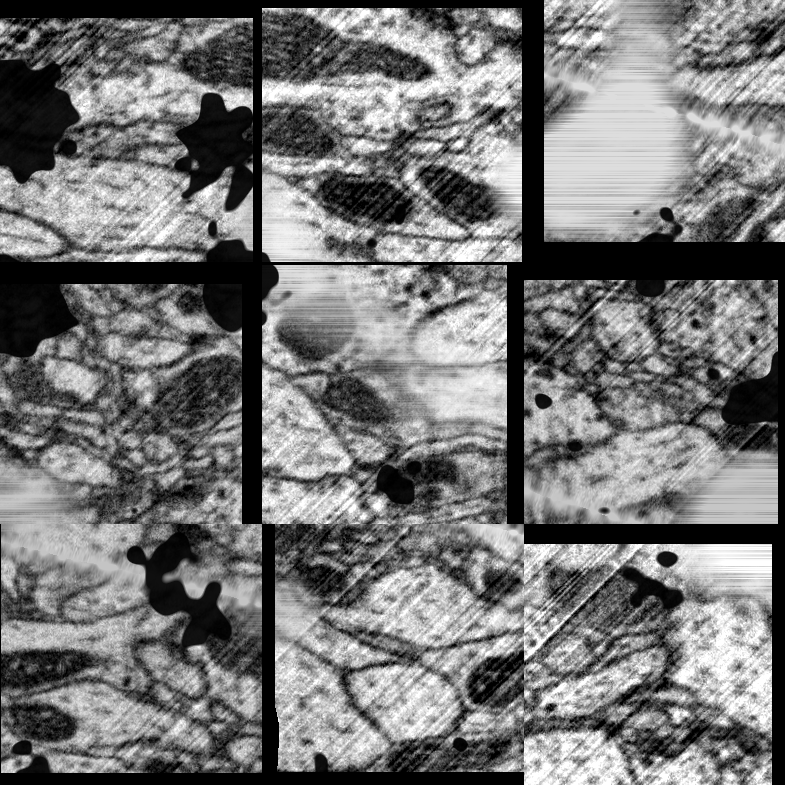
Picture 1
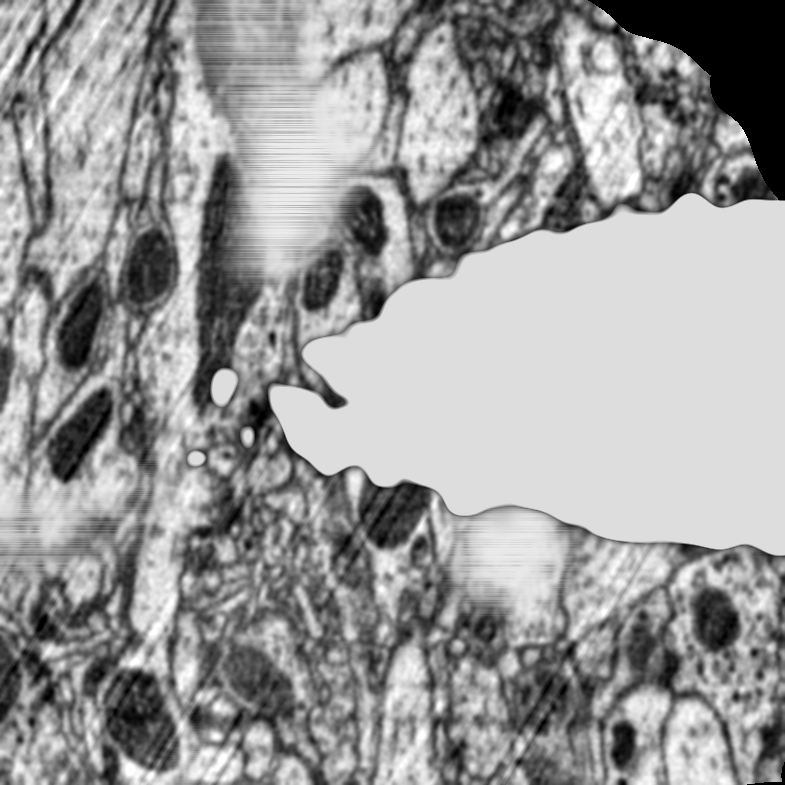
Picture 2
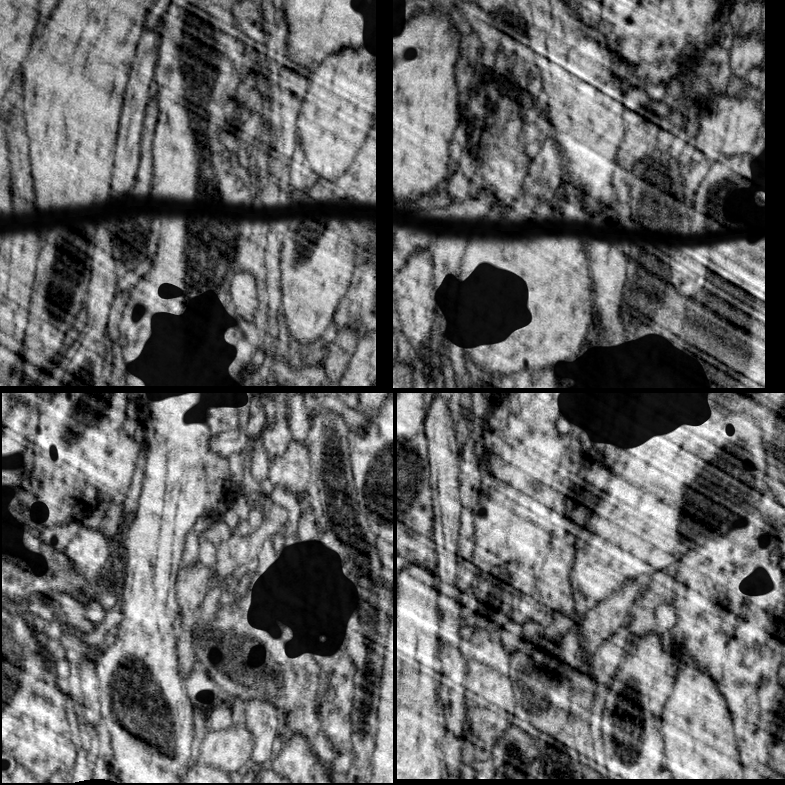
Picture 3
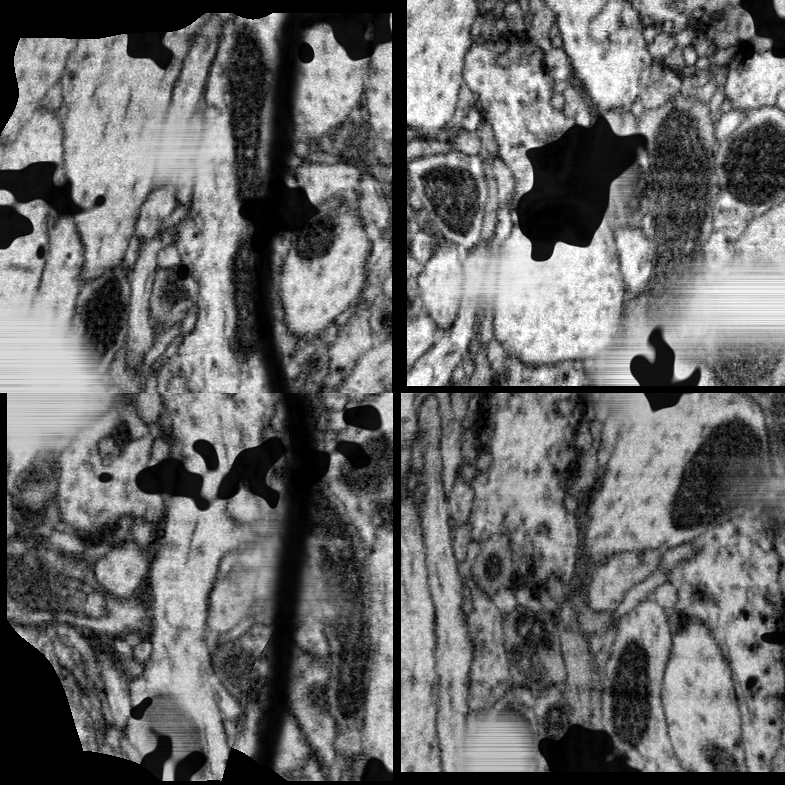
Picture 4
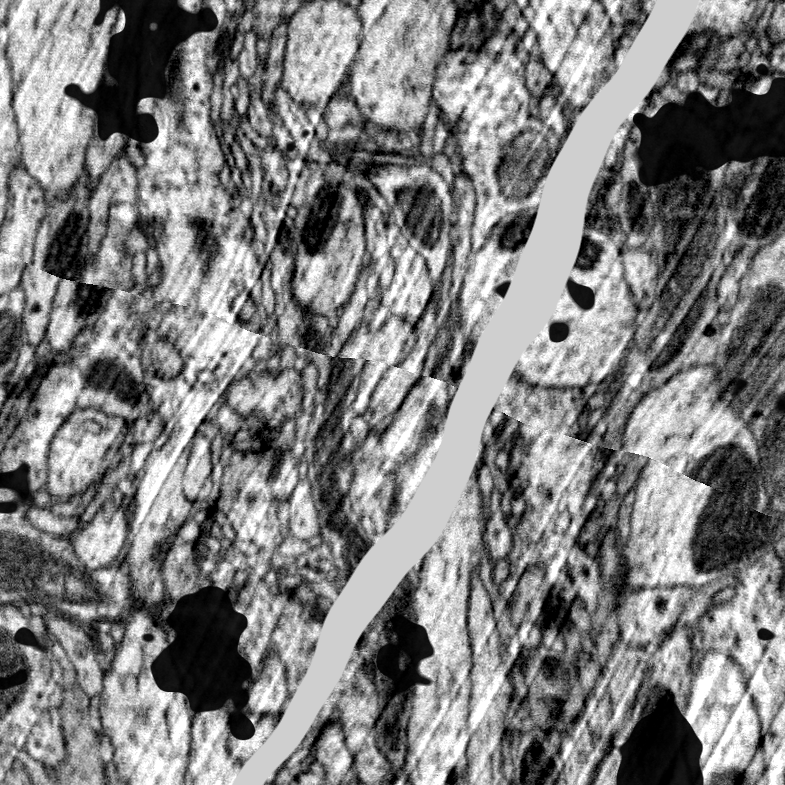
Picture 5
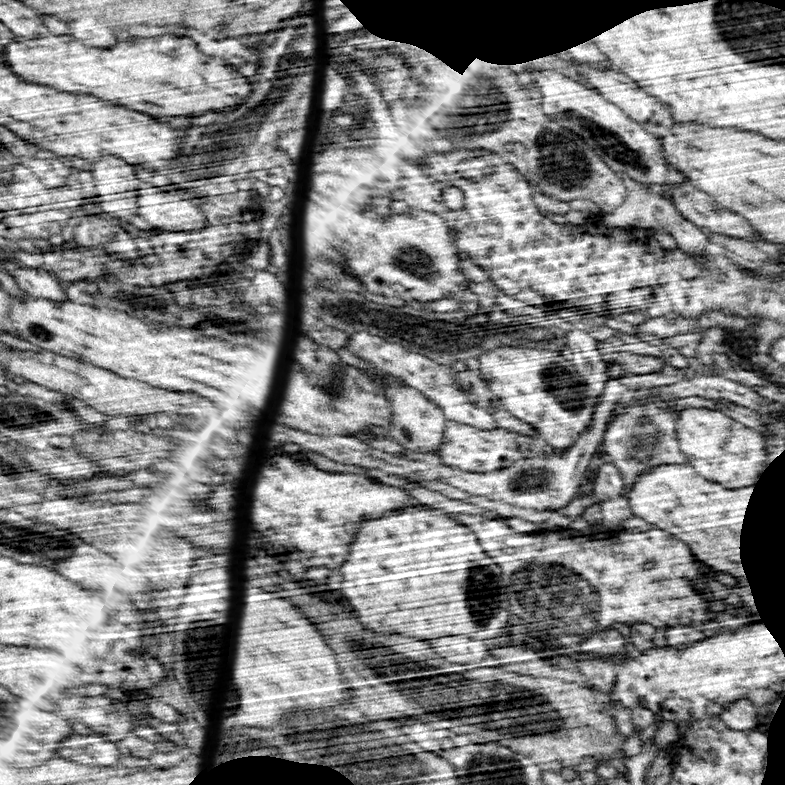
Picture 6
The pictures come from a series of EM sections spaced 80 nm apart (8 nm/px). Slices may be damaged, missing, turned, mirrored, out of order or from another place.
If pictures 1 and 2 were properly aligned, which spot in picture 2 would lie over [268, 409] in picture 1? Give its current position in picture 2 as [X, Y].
[630, 565]

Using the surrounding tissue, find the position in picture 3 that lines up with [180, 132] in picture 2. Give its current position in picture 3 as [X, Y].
[164, 154]

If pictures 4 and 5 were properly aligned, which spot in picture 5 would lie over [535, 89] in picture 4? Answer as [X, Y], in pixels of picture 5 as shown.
[509, 105]

